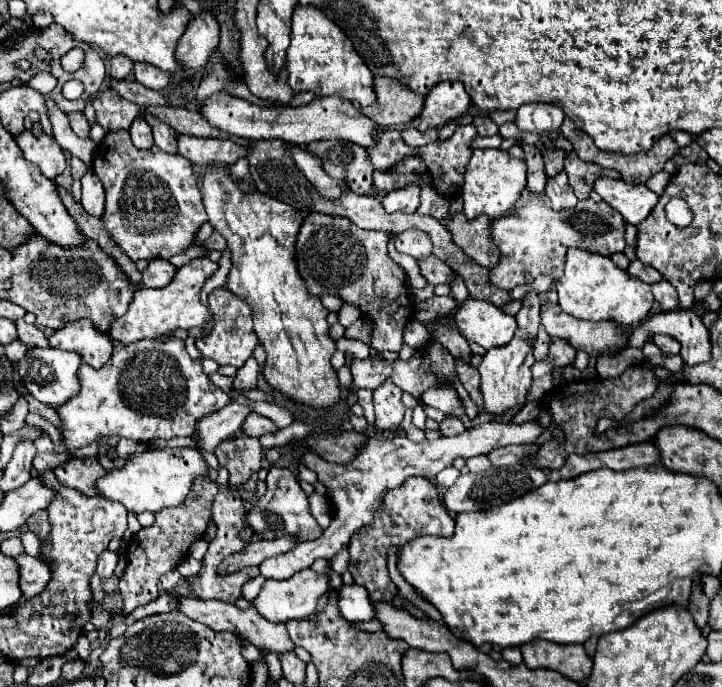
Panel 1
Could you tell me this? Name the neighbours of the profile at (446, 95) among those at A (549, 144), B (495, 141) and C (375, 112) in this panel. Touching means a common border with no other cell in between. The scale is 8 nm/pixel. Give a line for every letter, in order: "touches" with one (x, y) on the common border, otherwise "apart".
A: apart
B: apart
C: touches (422, 106)

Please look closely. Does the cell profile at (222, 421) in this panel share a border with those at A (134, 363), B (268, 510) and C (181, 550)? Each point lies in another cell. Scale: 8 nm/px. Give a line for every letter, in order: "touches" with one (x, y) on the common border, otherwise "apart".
A: touches (209, 414)
B: apart
C: apart

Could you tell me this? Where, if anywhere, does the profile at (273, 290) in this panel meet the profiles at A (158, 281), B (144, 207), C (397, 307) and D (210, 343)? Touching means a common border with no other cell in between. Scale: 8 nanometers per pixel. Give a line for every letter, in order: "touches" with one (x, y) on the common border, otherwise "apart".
A: apart
B: touches (202, 201)
C: touches (296, 264)
D: touches (249, 308)

